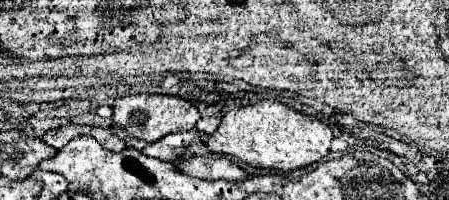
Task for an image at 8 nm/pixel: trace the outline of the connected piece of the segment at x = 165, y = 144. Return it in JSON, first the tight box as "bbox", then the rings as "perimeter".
{"bbox":[142,129,202,161],"perimeter":[[[192,129],[192,131],[178,131],[178,133],[172,133],[172,135],[166,135],[154,143],[148,143],[142,153],[148,155],[148,157],[156,157],[160,161],[174,161],[178,157],[184,155],[186,147],[200,139],[202,133],[198,129]]]}

